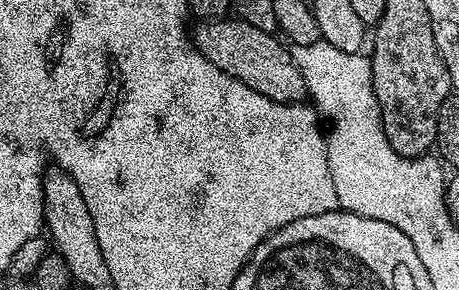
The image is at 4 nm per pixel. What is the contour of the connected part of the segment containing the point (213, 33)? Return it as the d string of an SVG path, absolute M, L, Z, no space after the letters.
M226 17L206 22L195 31L195 46L221 71L228 71L239 81L246 83L255 93L271 97L276 103L300 103L306 98L303 73L293 64L292 50L284 47L276 34L255 29L241 18Z

